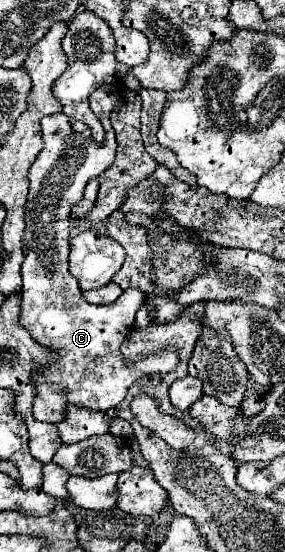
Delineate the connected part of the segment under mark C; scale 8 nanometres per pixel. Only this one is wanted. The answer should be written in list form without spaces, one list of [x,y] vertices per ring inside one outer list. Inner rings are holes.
[[[101,85],[95,89],[89,98],[91,111],[101,121],[105,132],[105,145],[97,145],[91,139],[91,131],[85,123],[69,119],[67,115],[47,115],[41,119],[41,133],[43,133],[43,151],[37,155],[33,165],[29,167],[27,179],[29,179],[29,195],[27,195],[27,207],[25,207],[25,261],[21,265],[21,277],[23,277],[23,301],[21,301],[21,325],[31,333],[31,337],[47,347],[57,351],[57,361],[49,363],[47,367],[31,373],[31,383],[37,391],[33,401],[33,415],[37,421],[45,423],[59,423],[65,417],[65,407],[71,401],[77,407],[85,407],[91,411],[107,411],[117,407],[123,397],[127,395],[127,389],[141,377],[151,373],[169,373],[179,363],[175,349],[161,349],[154,355],[135,363],[125,365],[121,357],[121,343],[127,337],[129,329],[133,327],[135,313],[145,301],[145,293],[137,289],[127,289],[121,293],[121,297],[109,305],[91,305],[83,299],[77,279],[69,273],[69,219],[71,219],[71,207],[77,205],[77,201],[83,195],[83,189],[89,179],[99,177],[115,159],[115,131],[109,123],[109,115],[113,105],[117,103],[119,87],[117,85]]]

